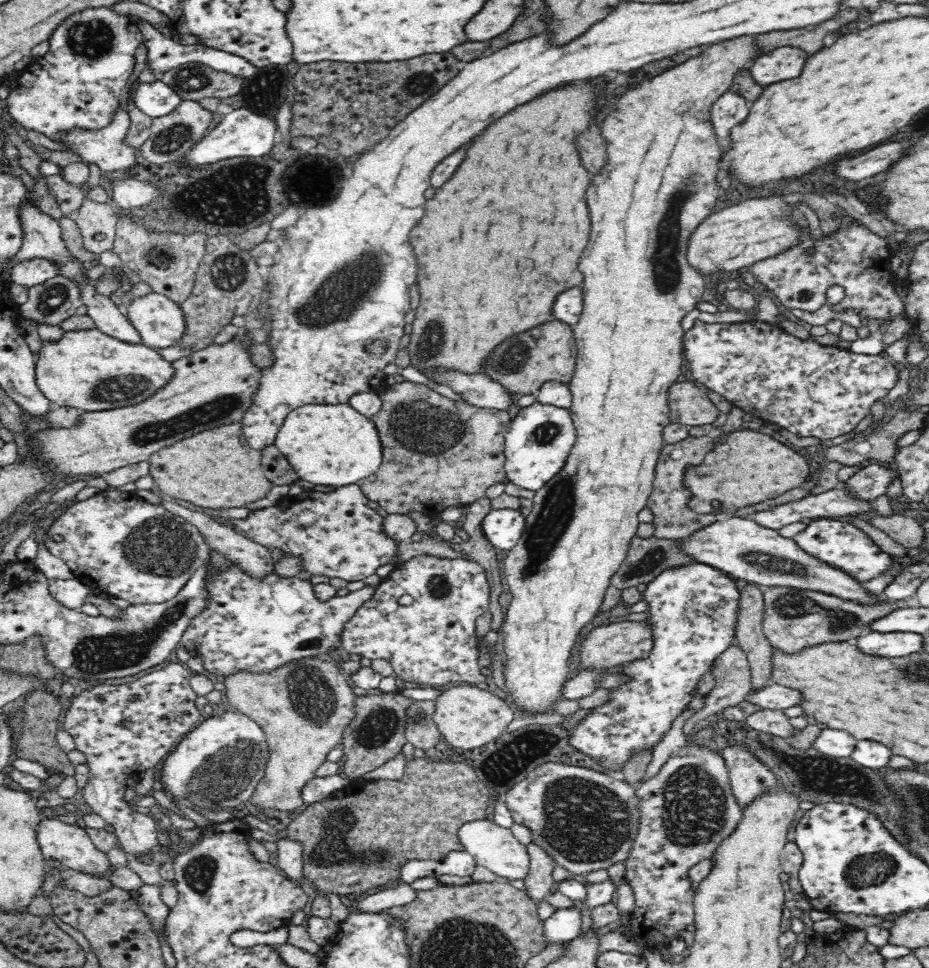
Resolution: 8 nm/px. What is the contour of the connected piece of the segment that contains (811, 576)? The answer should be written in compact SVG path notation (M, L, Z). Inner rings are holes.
M736 516L715 520L684 538L677 539L679 551L698 563L709 564L735 580L746 580L760 587L794 587L834 594L858 603L875 603L881 596L868 594L855 580L798 548L777 531L756 524L749 517Z

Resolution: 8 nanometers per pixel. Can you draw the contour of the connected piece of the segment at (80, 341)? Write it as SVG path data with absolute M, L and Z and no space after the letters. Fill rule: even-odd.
M97 329L68 330L58 340L43 340L35 354L35 377L40 392L53 407L67 406L86 412L127 407L138 404L164 386L174 374L171 363L162 359L152 347L143 343L128 344Z

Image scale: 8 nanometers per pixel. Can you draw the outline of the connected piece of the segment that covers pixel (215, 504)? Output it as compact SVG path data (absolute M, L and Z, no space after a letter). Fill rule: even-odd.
M241 423L222 424L220 428L200 432L196 436L190 436L182 442L176 442L168 448L162 448L149 456L149 475L154 480L154 488L164 498L170 497L177 500L185 500L200 506L201 508L240 508L247 502L254 502L262 498L270 490L271 482L264 476L261 466L260 452L250 450L248 446L240 444Z

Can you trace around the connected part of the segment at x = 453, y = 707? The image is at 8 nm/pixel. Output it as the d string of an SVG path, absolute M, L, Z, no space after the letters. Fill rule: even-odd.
M462 684L444 691L435 701L433 720L448 745L460 750L474 750L478 746L486 746L488 742L506 732L508 724L516 715L508 700L501 700L487 690Z

